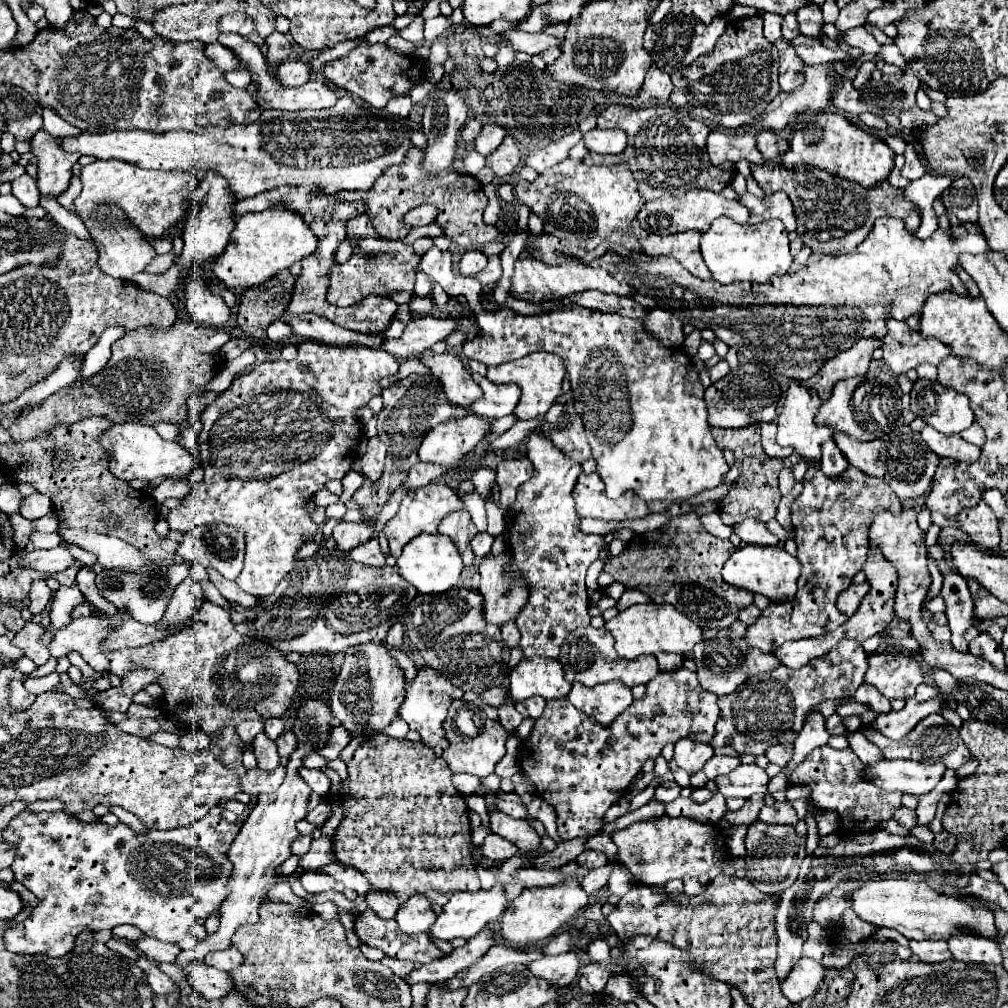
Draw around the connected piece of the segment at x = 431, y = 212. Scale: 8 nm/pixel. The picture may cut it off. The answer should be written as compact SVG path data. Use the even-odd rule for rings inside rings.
M421 205L421 207L417 207L415 211L411 209L411 211L407 213L407 217L409 217L409 219L423 219L423 225L429 225L429 223L437 217L437 209L431 207L431 205Z

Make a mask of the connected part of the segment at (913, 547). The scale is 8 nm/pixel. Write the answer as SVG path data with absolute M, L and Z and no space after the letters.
M903 509L899 515L877 513L869 533L869 549L877 549L897 569L899 579L897 579L897 591L895 591L895 609L903 607L903 613L899 611L899 617L921 623L923 621L921 609L923 609L925 593L931 585L931 579L927 573L927 559L925 559L925 533L917 525L915 511Z

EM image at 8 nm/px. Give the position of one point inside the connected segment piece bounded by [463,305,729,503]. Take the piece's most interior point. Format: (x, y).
(642, 405)

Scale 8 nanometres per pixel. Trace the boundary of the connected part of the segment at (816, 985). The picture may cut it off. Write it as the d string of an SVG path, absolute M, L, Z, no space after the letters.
M801 957L791 969L787 979L781 983L781 993L791 1001L799 1003L807 997L815 997L825 979L825 967L815 959Z

